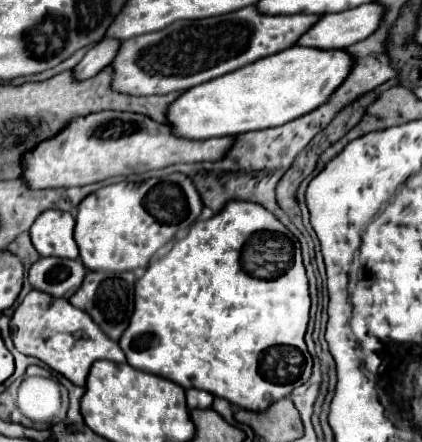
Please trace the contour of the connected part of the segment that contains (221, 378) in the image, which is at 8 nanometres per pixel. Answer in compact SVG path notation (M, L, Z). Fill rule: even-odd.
M246 201L226 203L212 219L196 221L188 235L176 241L168 255L148 265L146 273L136 281L134 313L120 337L128 363L140 371L170 377L184 389L202 389L242 409L264 411L268 407L266 395L272 401L288 397L294 387L308 381L312 371L312 357L304 343L310 295L300 263L298 239L292 233L288 235L288 229L268 209Z

